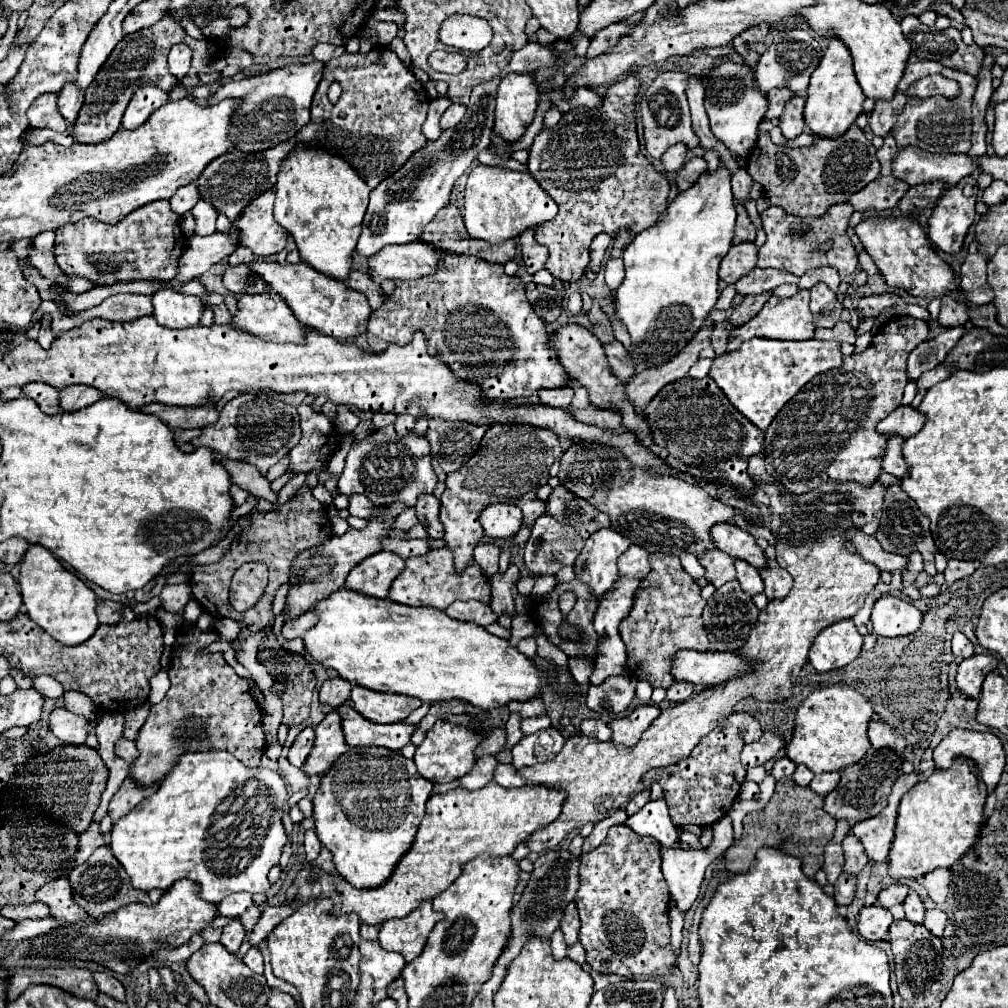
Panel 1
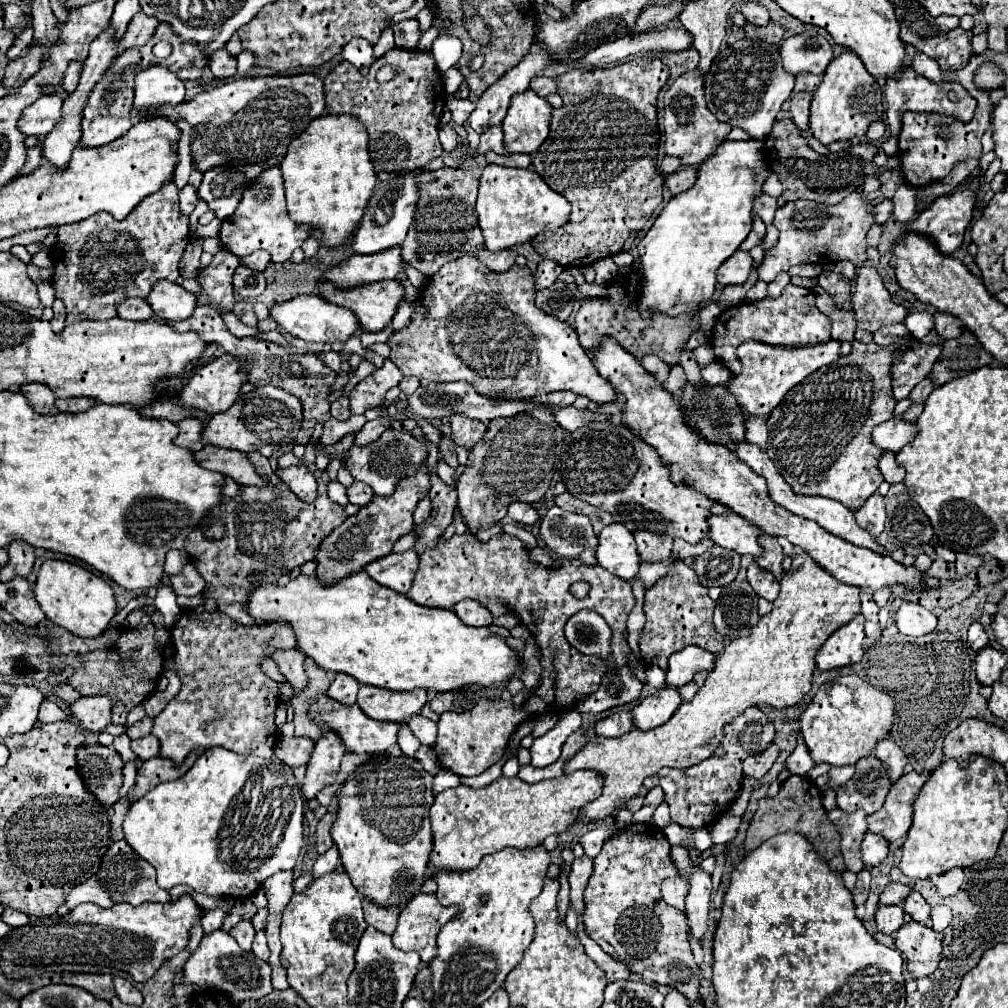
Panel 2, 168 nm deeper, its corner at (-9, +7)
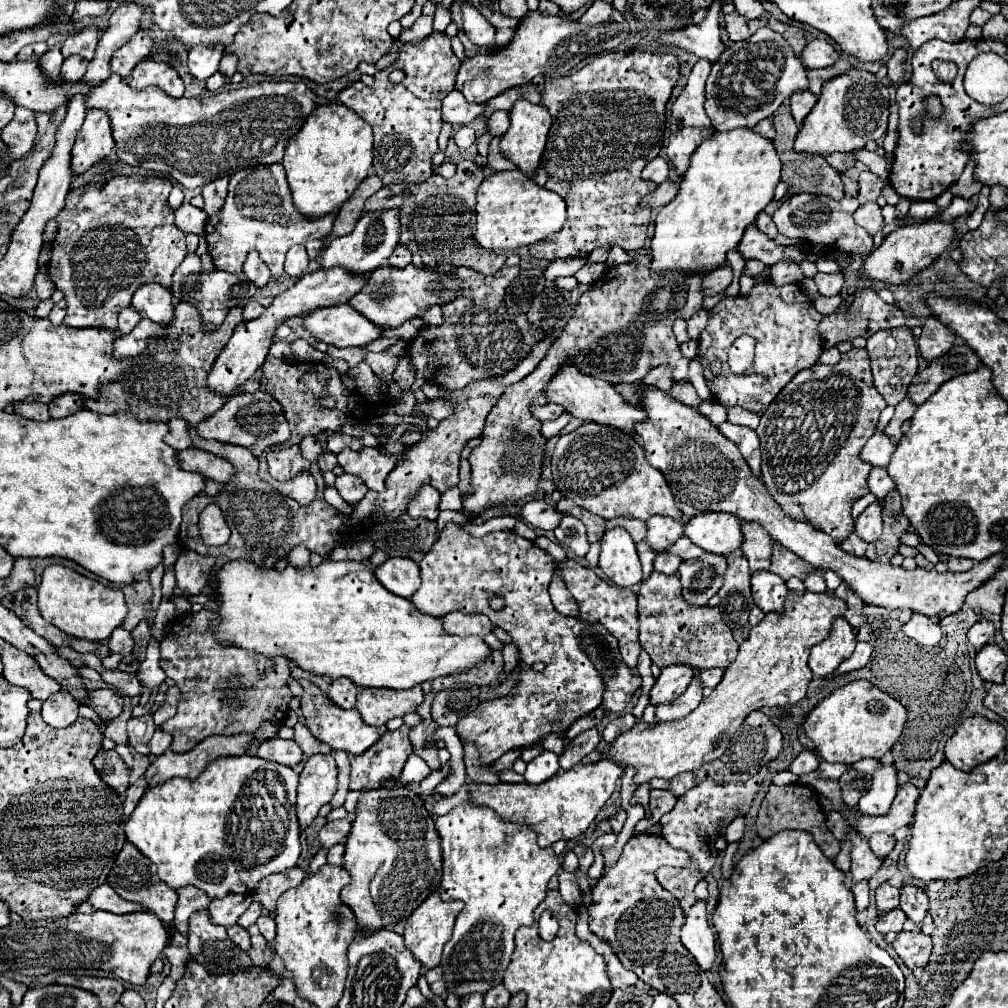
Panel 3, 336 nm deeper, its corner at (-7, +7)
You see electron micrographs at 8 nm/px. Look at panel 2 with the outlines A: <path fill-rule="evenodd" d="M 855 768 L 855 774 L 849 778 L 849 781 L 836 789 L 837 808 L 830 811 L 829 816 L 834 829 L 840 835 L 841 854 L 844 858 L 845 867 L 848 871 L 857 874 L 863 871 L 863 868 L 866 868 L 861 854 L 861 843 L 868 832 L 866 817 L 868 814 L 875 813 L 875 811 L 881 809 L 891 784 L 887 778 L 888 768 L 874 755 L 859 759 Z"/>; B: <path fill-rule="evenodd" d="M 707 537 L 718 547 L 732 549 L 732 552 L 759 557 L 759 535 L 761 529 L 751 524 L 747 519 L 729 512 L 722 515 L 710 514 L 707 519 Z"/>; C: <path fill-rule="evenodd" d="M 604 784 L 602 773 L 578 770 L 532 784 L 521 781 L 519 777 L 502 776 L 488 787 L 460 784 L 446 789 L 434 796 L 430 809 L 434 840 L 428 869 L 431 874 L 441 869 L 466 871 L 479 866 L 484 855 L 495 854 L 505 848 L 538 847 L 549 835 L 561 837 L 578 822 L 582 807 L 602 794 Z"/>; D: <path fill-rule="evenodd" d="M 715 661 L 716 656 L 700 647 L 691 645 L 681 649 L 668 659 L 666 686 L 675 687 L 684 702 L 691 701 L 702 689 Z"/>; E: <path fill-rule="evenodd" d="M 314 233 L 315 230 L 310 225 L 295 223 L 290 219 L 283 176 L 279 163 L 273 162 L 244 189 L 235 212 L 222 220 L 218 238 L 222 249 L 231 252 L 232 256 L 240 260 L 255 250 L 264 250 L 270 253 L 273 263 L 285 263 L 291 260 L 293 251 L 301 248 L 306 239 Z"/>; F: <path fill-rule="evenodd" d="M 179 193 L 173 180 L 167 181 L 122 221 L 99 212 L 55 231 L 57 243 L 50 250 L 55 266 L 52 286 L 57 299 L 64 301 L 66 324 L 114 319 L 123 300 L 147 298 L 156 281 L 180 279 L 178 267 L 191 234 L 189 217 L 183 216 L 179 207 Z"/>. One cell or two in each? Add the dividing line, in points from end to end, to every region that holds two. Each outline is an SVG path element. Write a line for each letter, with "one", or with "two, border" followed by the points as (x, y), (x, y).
A: two, border (837, 808), (847, 812), (859, 809), (867, 814)
B: one
C: one
D: two, border (709, 672), (705, 669), (699, 670), (690, 681), (678, 690)
E: one
F: one

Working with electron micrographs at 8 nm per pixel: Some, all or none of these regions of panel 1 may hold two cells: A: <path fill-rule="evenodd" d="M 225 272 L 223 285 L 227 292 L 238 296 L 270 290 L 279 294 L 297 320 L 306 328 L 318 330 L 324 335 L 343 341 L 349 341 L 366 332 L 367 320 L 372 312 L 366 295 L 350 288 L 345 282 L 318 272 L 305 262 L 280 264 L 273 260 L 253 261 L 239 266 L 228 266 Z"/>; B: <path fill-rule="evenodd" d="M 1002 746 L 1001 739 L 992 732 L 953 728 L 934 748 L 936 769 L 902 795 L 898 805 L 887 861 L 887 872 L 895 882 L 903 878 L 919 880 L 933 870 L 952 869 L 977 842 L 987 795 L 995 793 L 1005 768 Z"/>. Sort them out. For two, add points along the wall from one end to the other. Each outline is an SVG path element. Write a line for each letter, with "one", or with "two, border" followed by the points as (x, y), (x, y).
A: two, border (244, 264), (256, 272), (269, 289)
B: two, border (936, 769), (946, 768), (957, 756), (968, 757), (978, 769), (987, 794)

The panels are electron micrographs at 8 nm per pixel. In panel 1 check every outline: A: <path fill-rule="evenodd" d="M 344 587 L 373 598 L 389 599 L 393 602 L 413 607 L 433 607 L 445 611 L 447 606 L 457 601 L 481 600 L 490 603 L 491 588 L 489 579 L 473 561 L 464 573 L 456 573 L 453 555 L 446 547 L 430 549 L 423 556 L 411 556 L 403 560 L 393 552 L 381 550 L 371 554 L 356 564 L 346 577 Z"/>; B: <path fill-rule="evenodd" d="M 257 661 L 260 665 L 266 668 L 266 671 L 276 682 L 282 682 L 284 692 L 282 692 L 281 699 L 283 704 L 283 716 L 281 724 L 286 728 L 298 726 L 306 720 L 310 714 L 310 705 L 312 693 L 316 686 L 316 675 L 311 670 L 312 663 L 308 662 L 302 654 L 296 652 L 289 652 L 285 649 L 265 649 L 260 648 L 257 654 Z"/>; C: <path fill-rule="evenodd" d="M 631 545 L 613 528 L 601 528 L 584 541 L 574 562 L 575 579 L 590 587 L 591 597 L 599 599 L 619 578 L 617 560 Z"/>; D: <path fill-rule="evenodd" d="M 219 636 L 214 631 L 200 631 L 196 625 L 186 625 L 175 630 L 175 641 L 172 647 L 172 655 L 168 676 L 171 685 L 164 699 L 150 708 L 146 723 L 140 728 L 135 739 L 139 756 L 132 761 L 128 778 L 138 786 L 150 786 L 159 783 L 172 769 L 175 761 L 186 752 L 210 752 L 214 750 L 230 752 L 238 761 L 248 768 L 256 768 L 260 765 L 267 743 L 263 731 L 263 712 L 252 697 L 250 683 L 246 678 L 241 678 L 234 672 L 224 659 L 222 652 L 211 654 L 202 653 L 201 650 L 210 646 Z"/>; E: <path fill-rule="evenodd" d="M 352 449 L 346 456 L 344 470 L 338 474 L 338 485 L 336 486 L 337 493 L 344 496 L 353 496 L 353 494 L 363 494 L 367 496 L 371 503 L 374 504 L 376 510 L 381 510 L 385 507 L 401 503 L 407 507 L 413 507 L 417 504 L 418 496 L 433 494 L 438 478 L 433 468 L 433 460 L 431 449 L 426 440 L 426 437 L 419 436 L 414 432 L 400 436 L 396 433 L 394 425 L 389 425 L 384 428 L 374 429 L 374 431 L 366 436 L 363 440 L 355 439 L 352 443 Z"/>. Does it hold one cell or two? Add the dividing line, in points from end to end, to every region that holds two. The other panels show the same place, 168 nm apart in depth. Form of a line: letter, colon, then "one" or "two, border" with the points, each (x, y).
A: two, border (405, 560), (403, 567), (389, 585), (387, 598)
B: one
C: one
D: one
E: one

